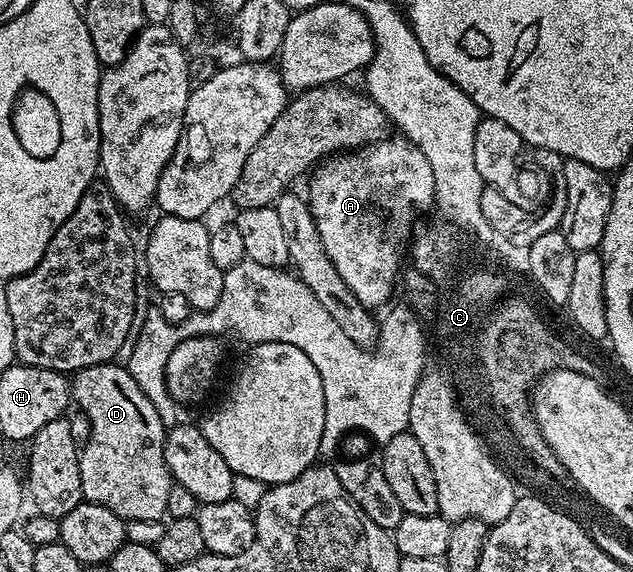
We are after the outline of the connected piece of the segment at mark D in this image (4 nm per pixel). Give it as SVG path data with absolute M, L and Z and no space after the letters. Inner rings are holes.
M106 363L104 365L92 365L81 370L71 381L71 397L75 402L76 408L80 412L85 413L91 419L91 435L89 441L80 450L81 458L79 459L79 479L83 479L83 498L86 501L107 507L111 511L115 511L115 515L122 517L126 523L135 519L155 519L162 520L167 514L167 495L171 492L174 479L169 473L167 467L167 459L165 458L165 435L167 432L167 424L161 418L161 413L157 410L157 405L152 401L150 394L146 390L139 387L139 383L135 383L135 379L131 379L128 368L117 366L117 363Z

